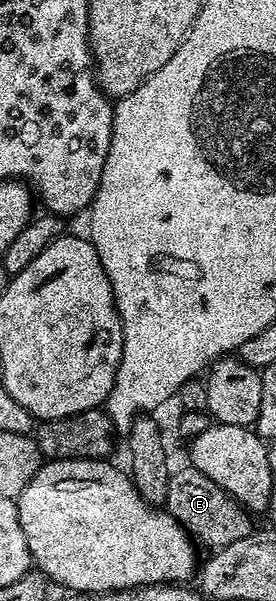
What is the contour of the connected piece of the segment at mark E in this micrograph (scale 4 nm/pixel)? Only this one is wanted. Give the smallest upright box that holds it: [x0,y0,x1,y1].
[165,467,253,550]

